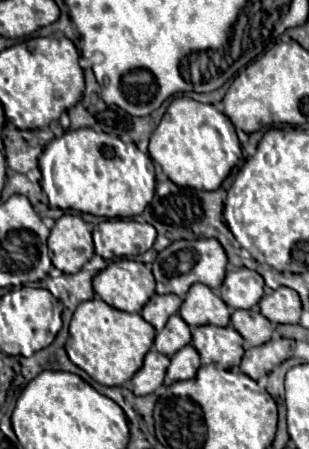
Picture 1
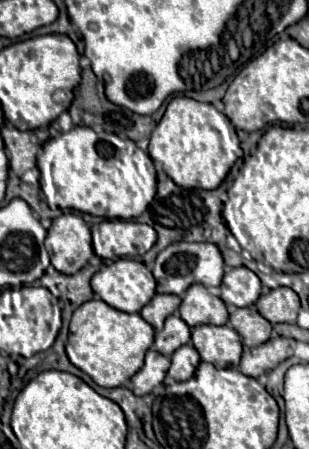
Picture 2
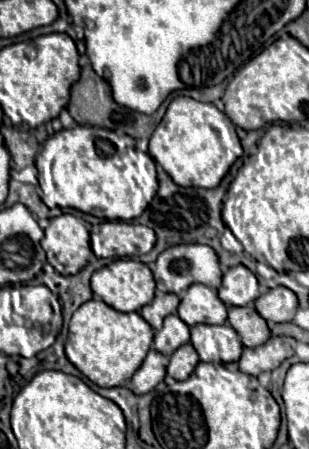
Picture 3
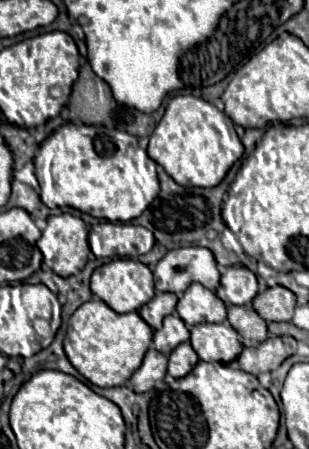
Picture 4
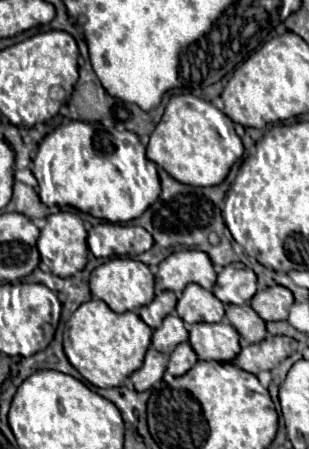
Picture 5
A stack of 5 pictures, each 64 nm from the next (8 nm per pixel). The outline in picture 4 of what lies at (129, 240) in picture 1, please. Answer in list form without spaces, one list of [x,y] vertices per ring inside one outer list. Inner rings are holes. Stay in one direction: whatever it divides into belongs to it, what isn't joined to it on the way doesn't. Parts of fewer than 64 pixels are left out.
[[[100,222],[91,227],[88,242],[97,258],[136,258],[150,252],[156,240],[144,226],[130,222]]]

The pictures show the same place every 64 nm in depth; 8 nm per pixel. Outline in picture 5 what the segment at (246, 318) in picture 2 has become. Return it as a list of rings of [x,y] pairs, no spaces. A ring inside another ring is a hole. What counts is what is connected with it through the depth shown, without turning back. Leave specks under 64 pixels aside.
[[[228,304],[226,306],[226,318],[228,318],[228,322],[238,330],[238,334],[248,344],[256,344],[256,342],[260,342],[260,340],[266,338],[266,324],[250,308],[250,304],[242,304],[242,306]]]

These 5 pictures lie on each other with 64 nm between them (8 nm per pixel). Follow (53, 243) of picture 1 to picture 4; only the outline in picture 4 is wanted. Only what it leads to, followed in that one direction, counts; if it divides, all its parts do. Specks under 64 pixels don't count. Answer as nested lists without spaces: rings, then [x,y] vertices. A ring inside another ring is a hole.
[[[72,214],[50,216],[42,238],[38,240],[38,248],[44,254],[44,262],[58,276],[66,278],[80,272],[86,266],[90,254],[84,220]]]

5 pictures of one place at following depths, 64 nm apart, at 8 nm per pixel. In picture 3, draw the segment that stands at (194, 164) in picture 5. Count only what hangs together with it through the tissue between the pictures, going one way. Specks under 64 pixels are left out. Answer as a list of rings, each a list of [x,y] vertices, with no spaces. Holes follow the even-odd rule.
[[[176,96],[150,138],[148,154],[168,172],[168,176],[172,176],[172,180],[176,180],[176,184],[216,188],[236,158],[242,156],[242,146],[234,124],[214,104]]]

